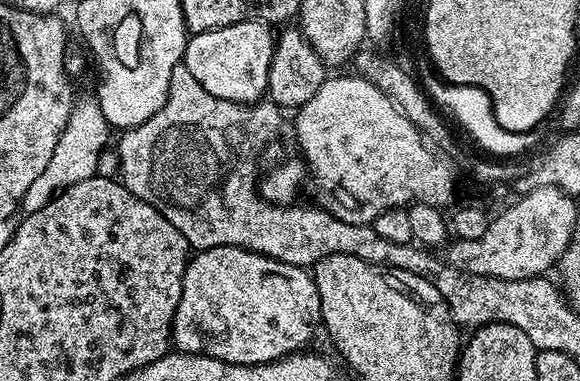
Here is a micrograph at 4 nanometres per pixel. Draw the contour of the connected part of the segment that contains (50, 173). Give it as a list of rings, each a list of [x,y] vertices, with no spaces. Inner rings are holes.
[[[88,95],[84,99],[77,98],[73,104],[70,119],[54,147],[54,153],[46,163],[41,175],[34,179],[26,195],[21,201],[21,214],[28,216],[40,211],[61,189],[68,189],[74,183],[80,183],[97,174],[100,155],[112,135],[112,128],[102,113],[100,102]]]

